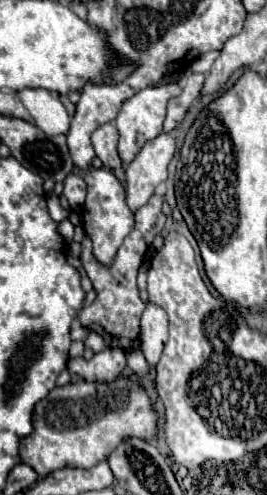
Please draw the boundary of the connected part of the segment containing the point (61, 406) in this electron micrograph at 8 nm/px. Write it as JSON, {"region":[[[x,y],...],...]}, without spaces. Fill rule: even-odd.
{"region":[[[121,376],[115,382],[73,382],[53,388],[33,410],[33,432],[21,438],[19,456],[39,476],[47,476],[61,468],[93,468],[103,462],[109,452],[125,438],[139,436],[149,440],[155,436],[157,416],[139,382]]]}

